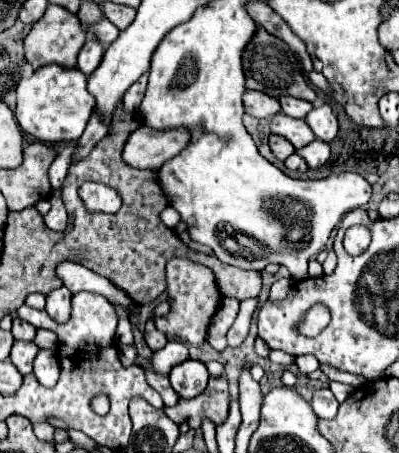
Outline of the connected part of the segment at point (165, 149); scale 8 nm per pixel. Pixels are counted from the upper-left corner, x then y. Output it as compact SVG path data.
M139 126L127 140L123 158L133 168L159 170L161 164L177 156L185 144L189 144L189 130L153 130L149 126Z

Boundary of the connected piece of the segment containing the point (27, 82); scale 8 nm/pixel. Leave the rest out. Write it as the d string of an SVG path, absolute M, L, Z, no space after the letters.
M89 38L79 52L77 68L65 70L59 64L47 64L35 70L31 78L21 78L17 84L17 110L15 110L19 126L41 142L55 144L79 140L89 116L97 106L93 94L87 90L87 76L101 64L103 54L105 46L99 40Z

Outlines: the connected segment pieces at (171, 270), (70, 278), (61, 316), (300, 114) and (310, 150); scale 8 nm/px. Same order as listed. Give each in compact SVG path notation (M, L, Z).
M173 258L166 264L167 292L171 312L167 316L157 316L153 322L155 326L173 338L185 340L187 344L201 344L207 336L207 326L215 310L219 308L221 294L215 284L215 276L207 266L191 262L187 258Z
M63 262L57 266L57 274L63 280L63 284L71 290L71 292L79 292L79 290L89 290L89 292L97 292L101 296L105 296L109 302L119 302L121 306L129 308L131 300L129 296L119 290L113 282L109 282L107 278L87 270L81 264L73 264L73 262Z
M61 286L59 290L53 290L47 296L45 310L57 324L65 324L65 320L69 320L69 312L71 312L71 292L65 286Z
M281 96L279 102L281 102L281 110L291 118L305 118L307 112L313 110L311 102L299 100L299 98L293 98L293 96Z
M313 140L311 144L299 148L297 154L301 154L311 168L317 168L317 166L323 166L323 164L329 160L331 148L329 148L329 144L323 142L323 140Z

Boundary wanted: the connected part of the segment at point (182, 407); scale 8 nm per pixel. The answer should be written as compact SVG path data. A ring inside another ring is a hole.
M225 376L209 378L205 392L191 400L179 400L177 406L165 408L165 414L177 424L189 424L189 428L199 428L201 418L213 422L225 422L229 412L229 390Z

